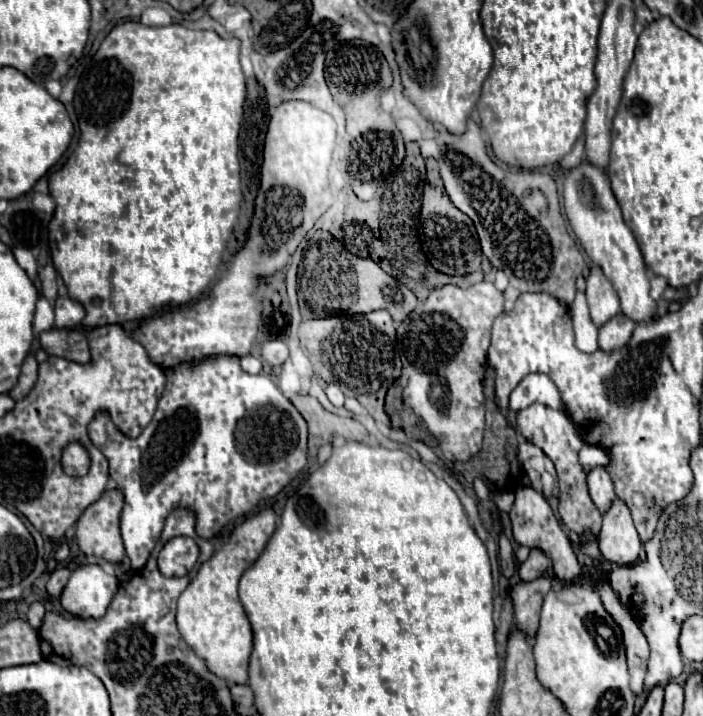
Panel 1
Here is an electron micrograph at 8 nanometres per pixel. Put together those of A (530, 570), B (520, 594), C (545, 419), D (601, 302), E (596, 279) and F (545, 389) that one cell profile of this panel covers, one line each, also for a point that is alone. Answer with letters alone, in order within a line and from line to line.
A
B
C
D E
F

